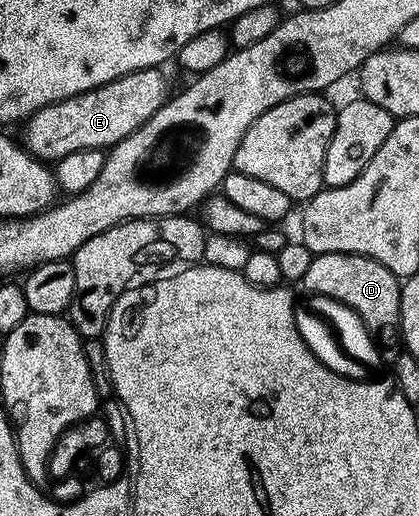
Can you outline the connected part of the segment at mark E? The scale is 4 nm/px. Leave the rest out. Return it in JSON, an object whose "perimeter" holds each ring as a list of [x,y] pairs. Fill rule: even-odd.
{"perimeter":[[[145,67],[143,71],[133,71],[111,83],[100,85],[83,95],[73,95],[59,103],[50,103],[41,107],[35,115],[25,120],[26,141],[24,147],[35,159],[41,161],[57,161],[66,154],[76,153],[77,150],[109,149],[114,147],[124,137],[128,137],[140,125],[144,125],[166,104],[172,88],[166,84],[166,79],[161,75],[158,67]]]}

